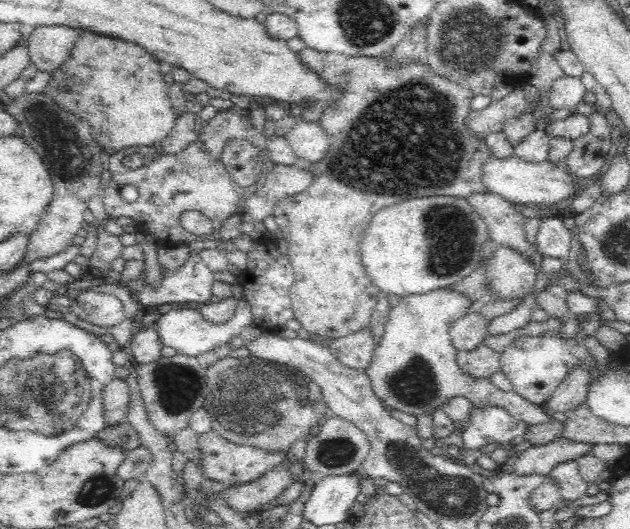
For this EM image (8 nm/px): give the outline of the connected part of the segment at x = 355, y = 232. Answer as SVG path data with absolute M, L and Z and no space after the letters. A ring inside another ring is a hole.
M308 47L298 52L298 57L330 88L321 95L329 103L317 121L325 130L330 147L323 160L310 164L313 180L308 188L298 195L278 201L271 216L279 237L288 247L287 260L294 271L294 282L290 288L294 318L302 323L302 328L314 334L316 340L324 342L369 328L372 313L378 304L379 290L364 274L360 262L360 240L370 220L384 206L408 199L434 196L467 199L476 194L487 194L489 191L483 182L483 169L493 158L493 153L485 138L477 136L467 124L473 110L474 91L438 75L427 61L408 61L394 66L390 61L391 53L346 56L321 53ZM400 86L404 86L404 92L388 92L388 88Z

